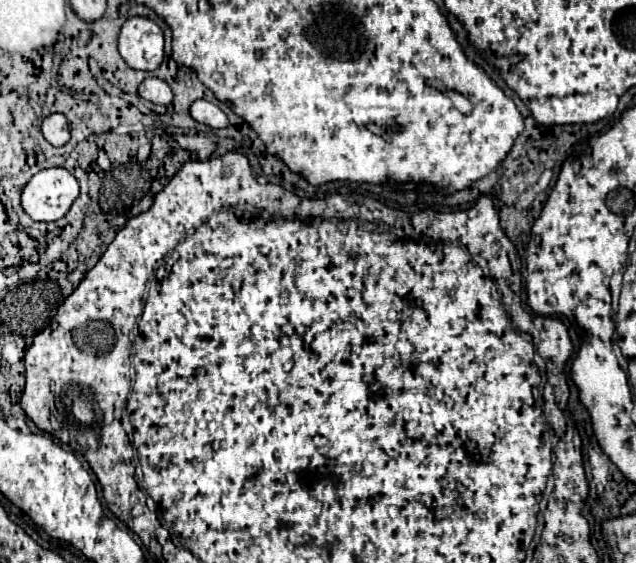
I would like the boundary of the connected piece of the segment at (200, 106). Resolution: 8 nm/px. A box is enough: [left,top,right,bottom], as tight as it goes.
[191,100,229,130]

